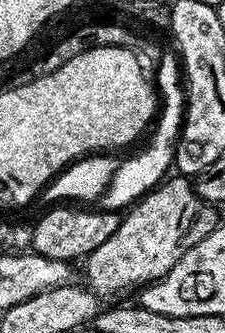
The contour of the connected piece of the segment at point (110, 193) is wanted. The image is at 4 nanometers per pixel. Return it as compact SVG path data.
M170 50L170 52L166 52L161 56L154 78L161 101L162 98L164 100L163 106L161 103L160 113L155 123L155 126L157 125L156 132L146 151L126 161L123 159L119 163L113 178L100 199L101 205L109 211L124 210L133 205L151 189L157 187L169 173L168 168L173 167L174 152L177 148L177 138L181 133L181 123L185 111L185 93L181 84L180 60L175 51Z

